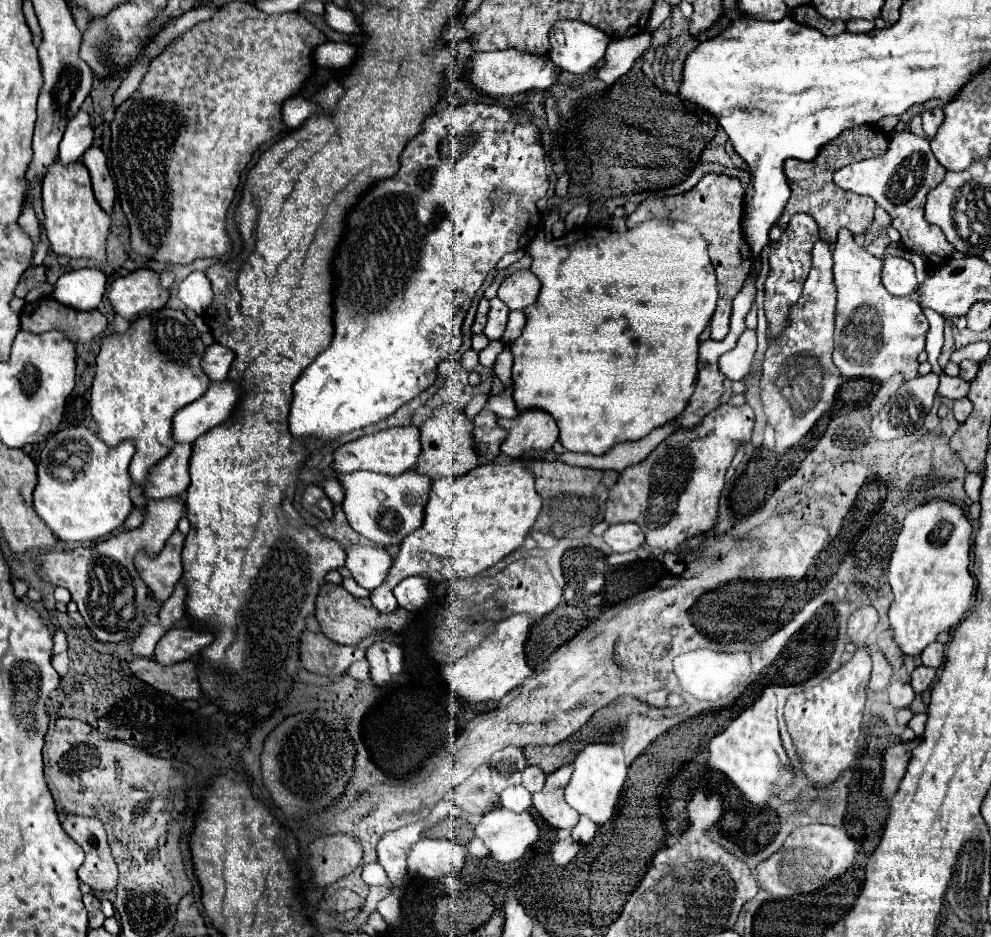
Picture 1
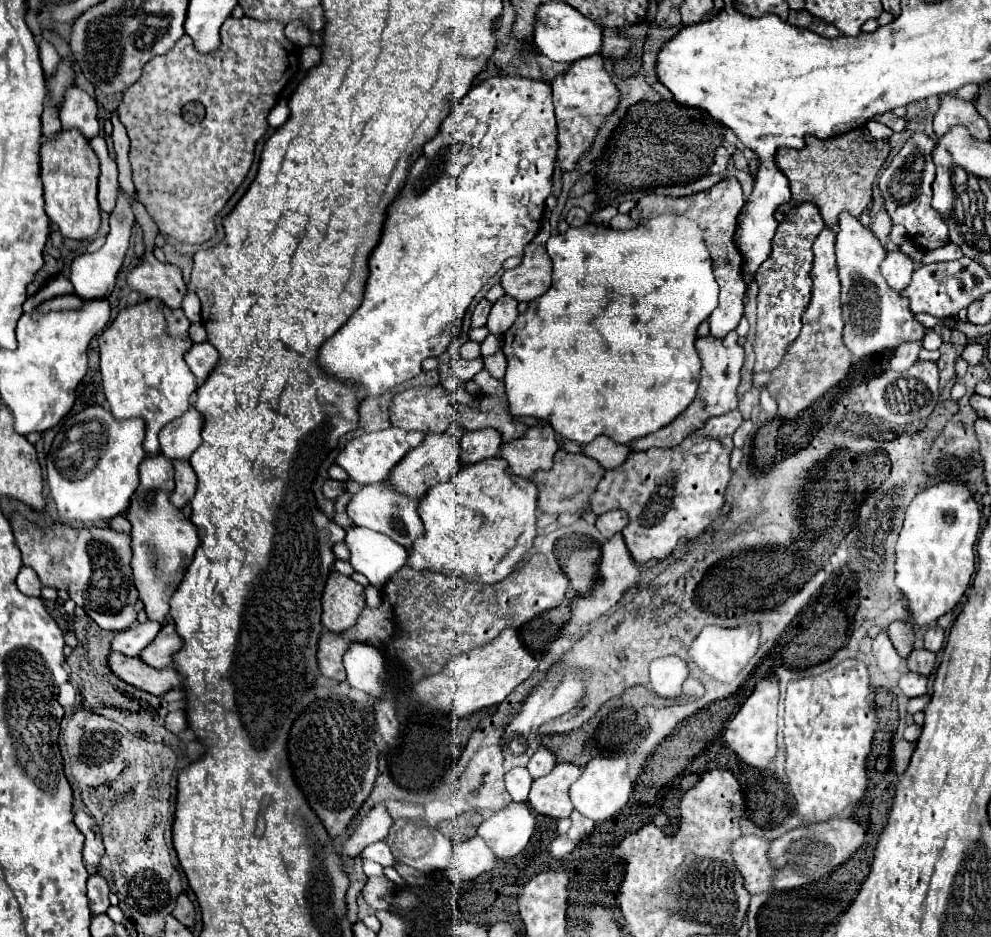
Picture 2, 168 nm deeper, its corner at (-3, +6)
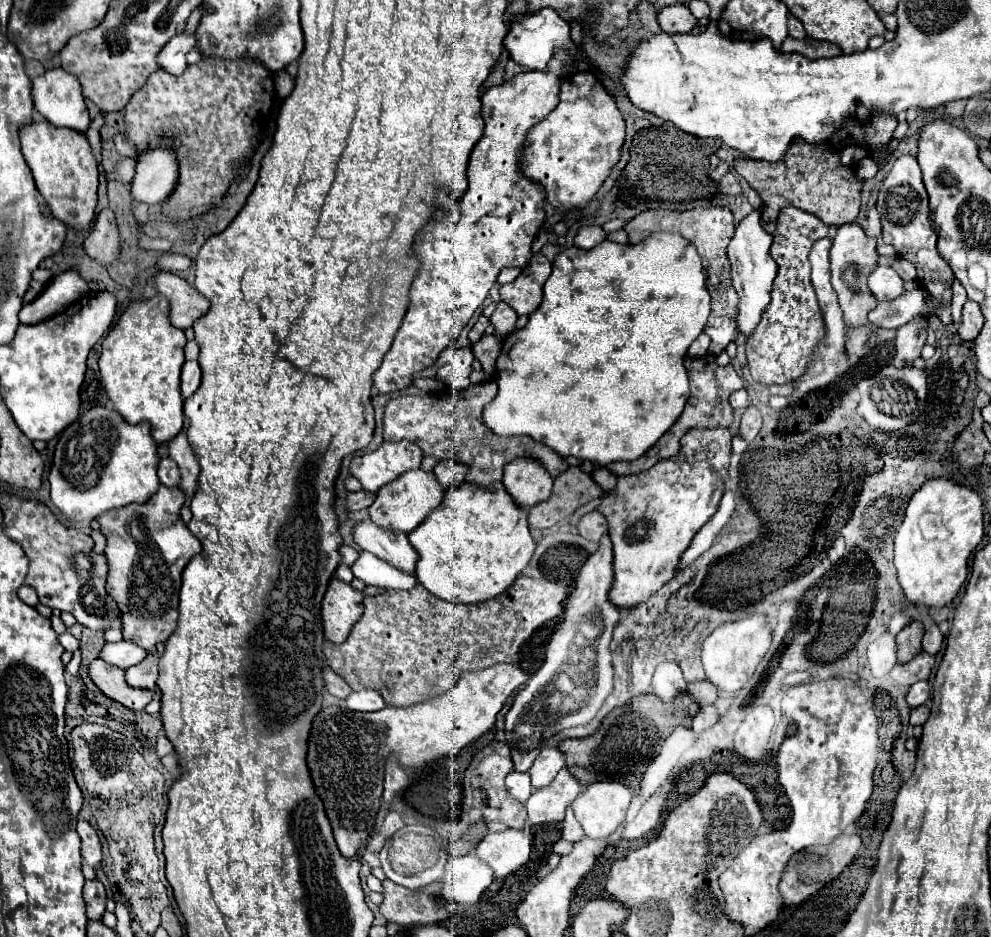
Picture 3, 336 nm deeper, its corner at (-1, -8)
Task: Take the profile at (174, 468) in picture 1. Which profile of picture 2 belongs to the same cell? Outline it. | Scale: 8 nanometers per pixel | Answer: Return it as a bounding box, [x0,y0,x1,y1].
[126,454,200,622]

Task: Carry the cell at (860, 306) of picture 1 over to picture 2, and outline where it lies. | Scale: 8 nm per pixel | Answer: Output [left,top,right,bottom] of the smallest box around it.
[836,214,926,358]

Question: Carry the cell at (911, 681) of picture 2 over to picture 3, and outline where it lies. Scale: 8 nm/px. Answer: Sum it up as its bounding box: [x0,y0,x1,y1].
[906,682,930,708]

